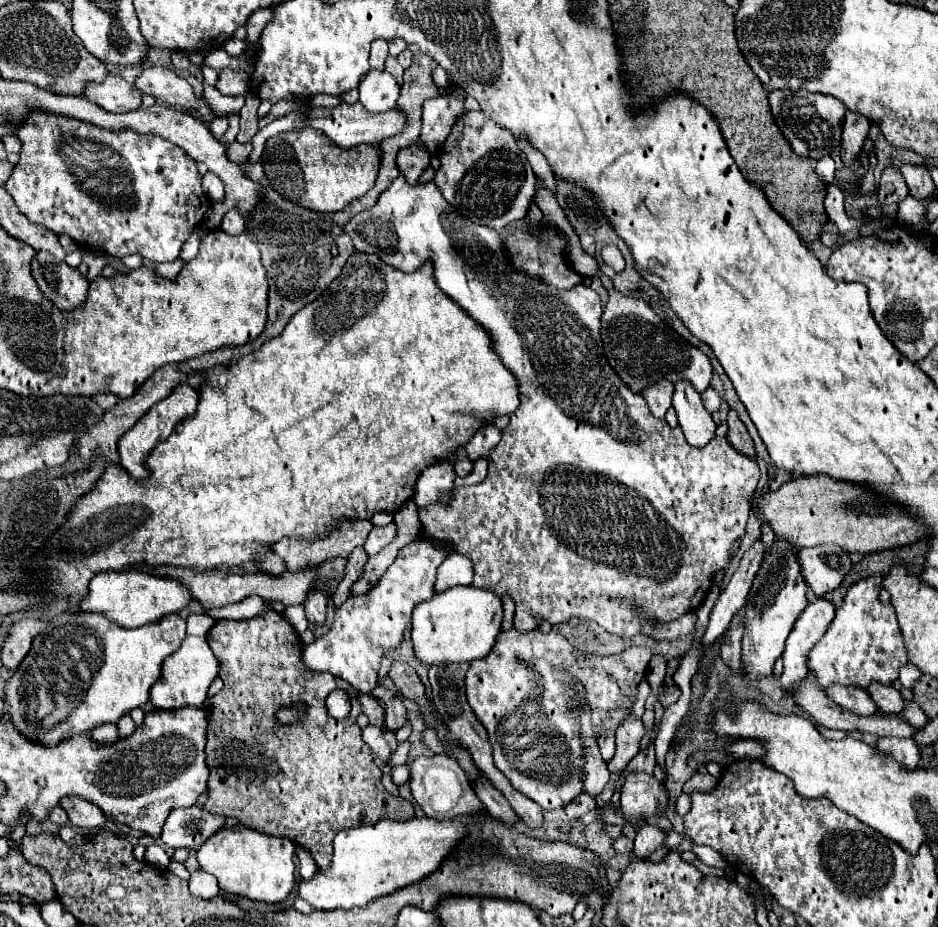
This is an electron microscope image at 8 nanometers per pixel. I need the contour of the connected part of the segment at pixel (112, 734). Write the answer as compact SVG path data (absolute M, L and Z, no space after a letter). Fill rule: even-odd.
M102 724L102 726L98 726L96 730L92 730L90 736L96 738L98 742L104 742L104 744L106 744L106 742L112 742L112 744L114 744L114 742L118 740L118 728L116 728L114 724Z

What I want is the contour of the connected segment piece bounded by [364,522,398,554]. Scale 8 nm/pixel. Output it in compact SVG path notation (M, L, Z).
M390 522L384 528L372 528L372 532L370 532L364 548L366 548L368 554L378 554L384 546L388 546L392 540L396 540L396 536L398 536L396 522Z

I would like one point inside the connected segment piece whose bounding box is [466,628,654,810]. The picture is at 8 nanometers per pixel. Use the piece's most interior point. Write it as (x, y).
(521, 693)

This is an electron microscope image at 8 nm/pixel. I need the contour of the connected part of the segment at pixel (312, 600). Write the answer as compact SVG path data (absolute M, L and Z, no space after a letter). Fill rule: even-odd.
M312 590L312 596L308 596L308 600L304 602L306 618L312 626L324 626L324 622L326 622L326 602L328 602L328 596L324 592L318 592L318 590Z

